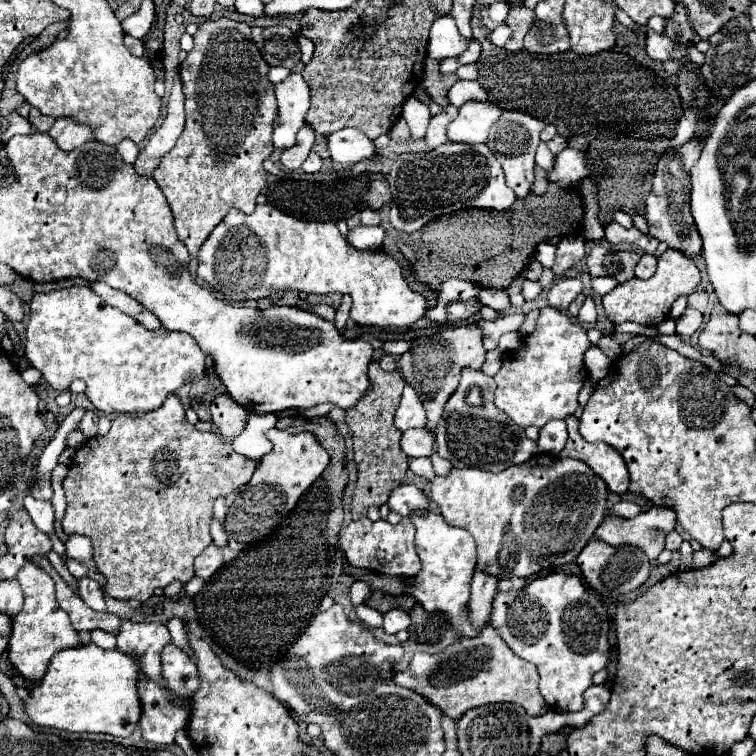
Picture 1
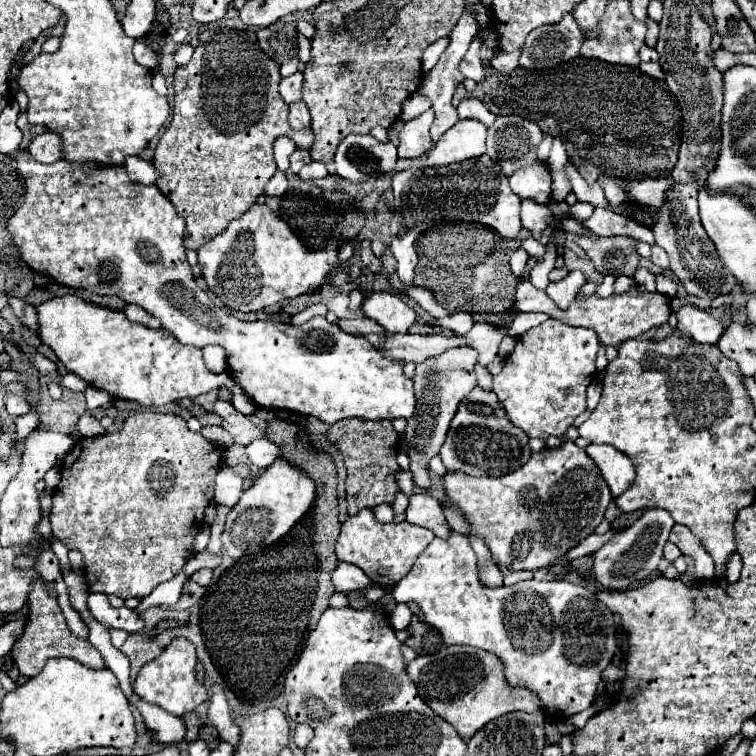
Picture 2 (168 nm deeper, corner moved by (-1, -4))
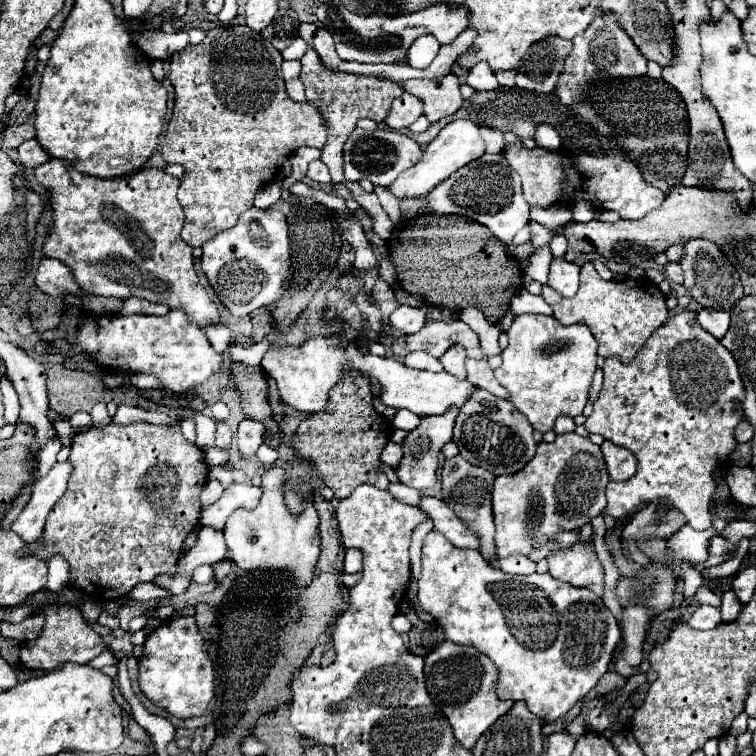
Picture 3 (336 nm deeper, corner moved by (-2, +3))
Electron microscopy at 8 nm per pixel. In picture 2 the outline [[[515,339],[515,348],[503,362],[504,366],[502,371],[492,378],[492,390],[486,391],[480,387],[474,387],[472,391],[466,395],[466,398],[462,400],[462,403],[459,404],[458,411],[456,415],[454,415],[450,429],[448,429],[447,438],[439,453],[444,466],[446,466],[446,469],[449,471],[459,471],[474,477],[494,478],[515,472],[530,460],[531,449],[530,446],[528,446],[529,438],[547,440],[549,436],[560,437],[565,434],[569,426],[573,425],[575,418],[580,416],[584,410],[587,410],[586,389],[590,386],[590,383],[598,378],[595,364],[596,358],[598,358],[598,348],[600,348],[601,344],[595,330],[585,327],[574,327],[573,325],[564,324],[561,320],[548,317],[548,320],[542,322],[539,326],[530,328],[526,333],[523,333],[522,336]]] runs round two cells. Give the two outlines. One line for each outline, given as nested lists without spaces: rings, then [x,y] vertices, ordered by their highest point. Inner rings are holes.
[[[549,317],[539,326],[530,328],[515,339],[515,348],[503,362],[502,371],[492,378],[491,392],[494,392],[502,403],[510,421],[526,432],[528,439],[547,440],[549,436],[560,437],[573,425],[575,418],[587,410],[586,389],[598,378],[595,364],[601,345],[600,339],[591,328],[574,327]]]
[[[474,387],[459,404],[439,456],[449,471],[497,478],[526,465],[531,455],[528,440],[526,432],[510,421],[494,392]]]

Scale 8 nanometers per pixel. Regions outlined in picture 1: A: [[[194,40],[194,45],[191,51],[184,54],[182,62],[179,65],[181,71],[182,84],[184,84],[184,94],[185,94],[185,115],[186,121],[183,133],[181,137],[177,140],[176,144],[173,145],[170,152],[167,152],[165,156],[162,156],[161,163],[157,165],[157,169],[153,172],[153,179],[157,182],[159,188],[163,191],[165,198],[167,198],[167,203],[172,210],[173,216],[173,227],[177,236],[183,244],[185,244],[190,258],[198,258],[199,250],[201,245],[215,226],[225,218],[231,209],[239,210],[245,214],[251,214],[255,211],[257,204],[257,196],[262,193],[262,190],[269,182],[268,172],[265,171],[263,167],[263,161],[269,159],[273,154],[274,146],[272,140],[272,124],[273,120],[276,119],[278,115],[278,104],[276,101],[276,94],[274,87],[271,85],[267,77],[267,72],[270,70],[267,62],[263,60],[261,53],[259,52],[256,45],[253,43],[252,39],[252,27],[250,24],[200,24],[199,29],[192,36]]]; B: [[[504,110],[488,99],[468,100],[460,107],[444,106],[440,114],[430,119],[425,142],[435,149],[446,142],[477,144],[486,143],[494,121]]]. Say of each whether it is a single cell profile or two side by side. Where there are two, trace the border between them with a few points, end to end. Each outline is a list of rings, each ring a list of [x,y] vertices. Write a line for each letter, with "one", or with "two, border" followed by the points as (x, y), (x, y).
A: one
B: two, border (458, 107), (457, 115), (446, 128), (448, 140)

